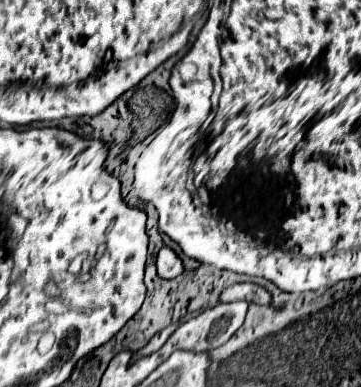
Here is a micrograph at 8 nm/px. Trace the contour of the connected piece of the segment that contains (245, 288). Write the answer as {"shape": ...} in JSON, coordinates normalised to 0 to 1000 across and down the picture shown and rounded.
{"shape":[[[651,731],[640,742],[623,742],[607,762],[607,783],[634,783],[634,778],[684,778],[684,783],[717,783],[717,788],[745,788],[751,762],[701,731]]]}

